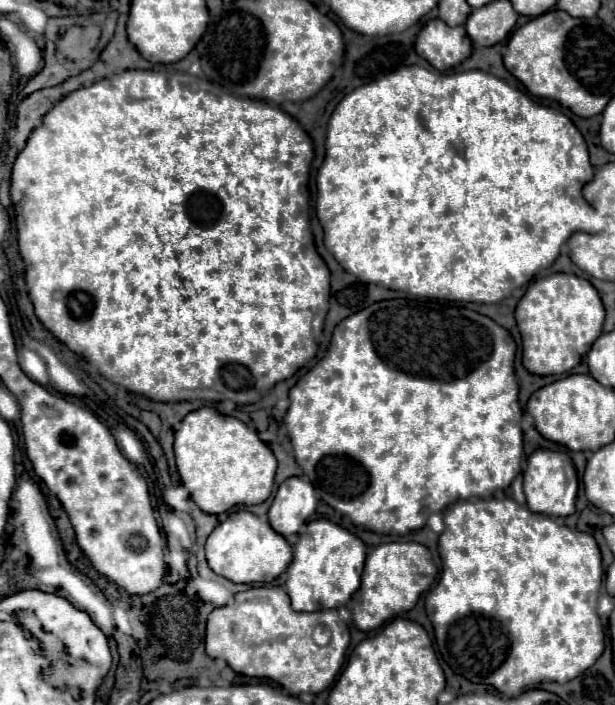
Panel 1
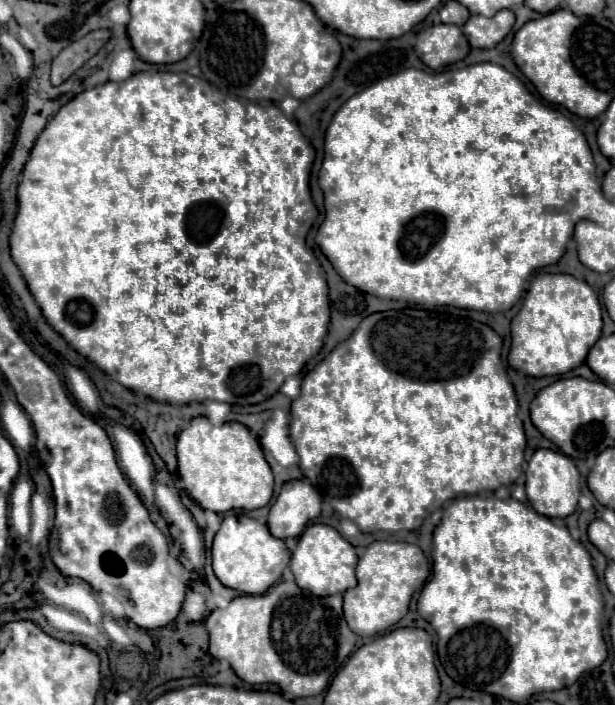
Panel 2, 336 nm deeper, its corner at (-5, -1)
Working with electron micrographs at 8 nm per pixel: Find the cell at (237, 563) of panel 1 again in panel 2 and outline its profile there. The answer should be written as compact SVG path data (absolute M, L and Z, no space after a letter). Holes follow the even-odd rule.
M230 514L222 520L220 530L214 536L212 544L212 566L216 578L234 590L244 594L264 594L274 582L280 580L284 568L290 562L290 552L284 540L276 540L266 524L246 516L246 514Z

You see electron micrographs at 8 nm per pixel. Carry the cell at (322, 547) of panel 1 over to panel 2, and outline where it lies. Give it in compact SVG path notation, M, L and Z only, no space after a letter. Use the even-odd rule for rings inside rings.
M310 524L298 540L298 548L292 554L290 570L296 578L296 584L316 596L332 596L342 594L348 588L356 586L356 552L354 546L348 544L332 526L326 524Z

